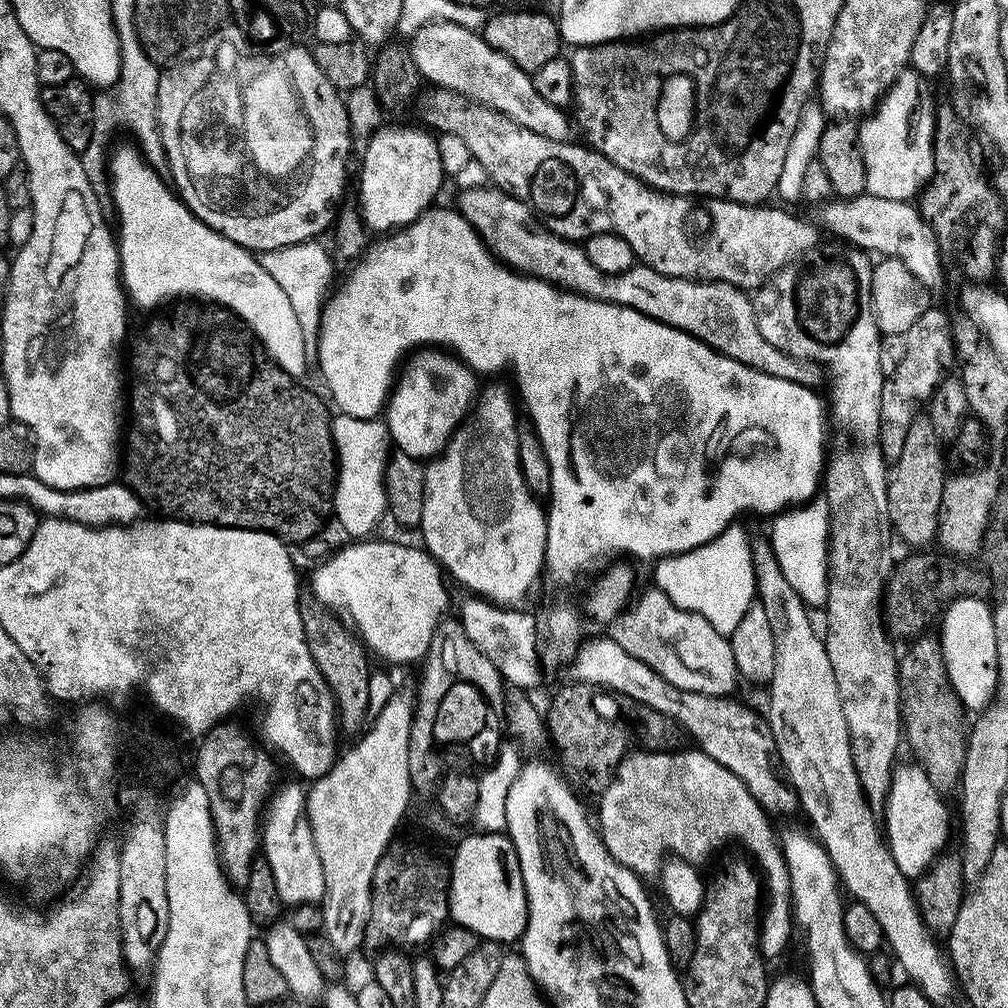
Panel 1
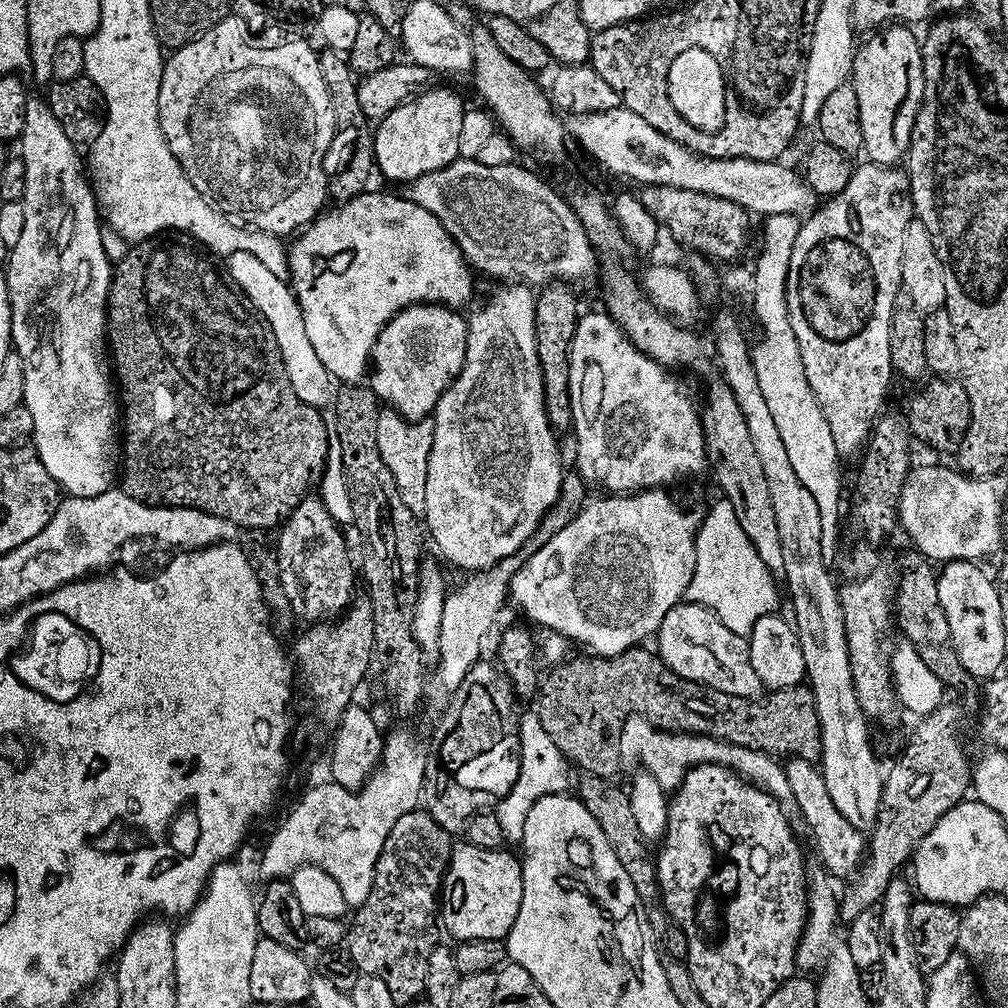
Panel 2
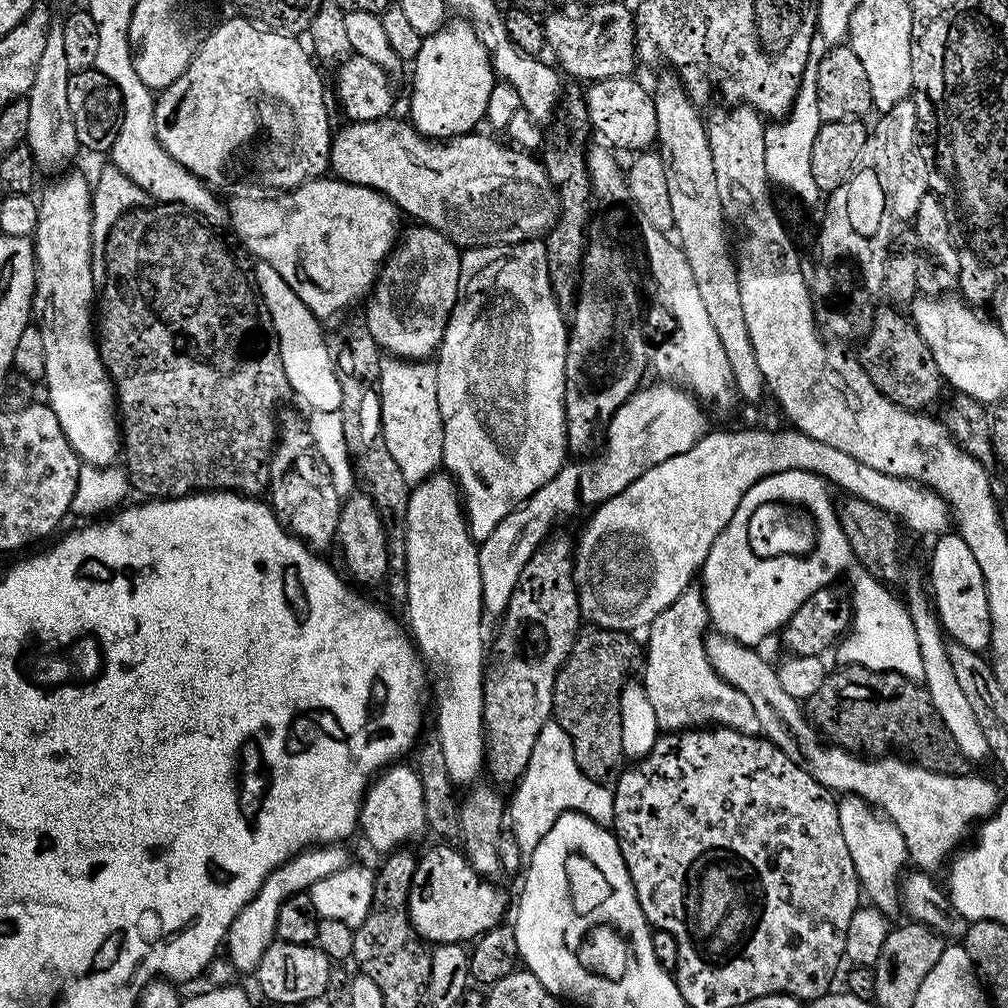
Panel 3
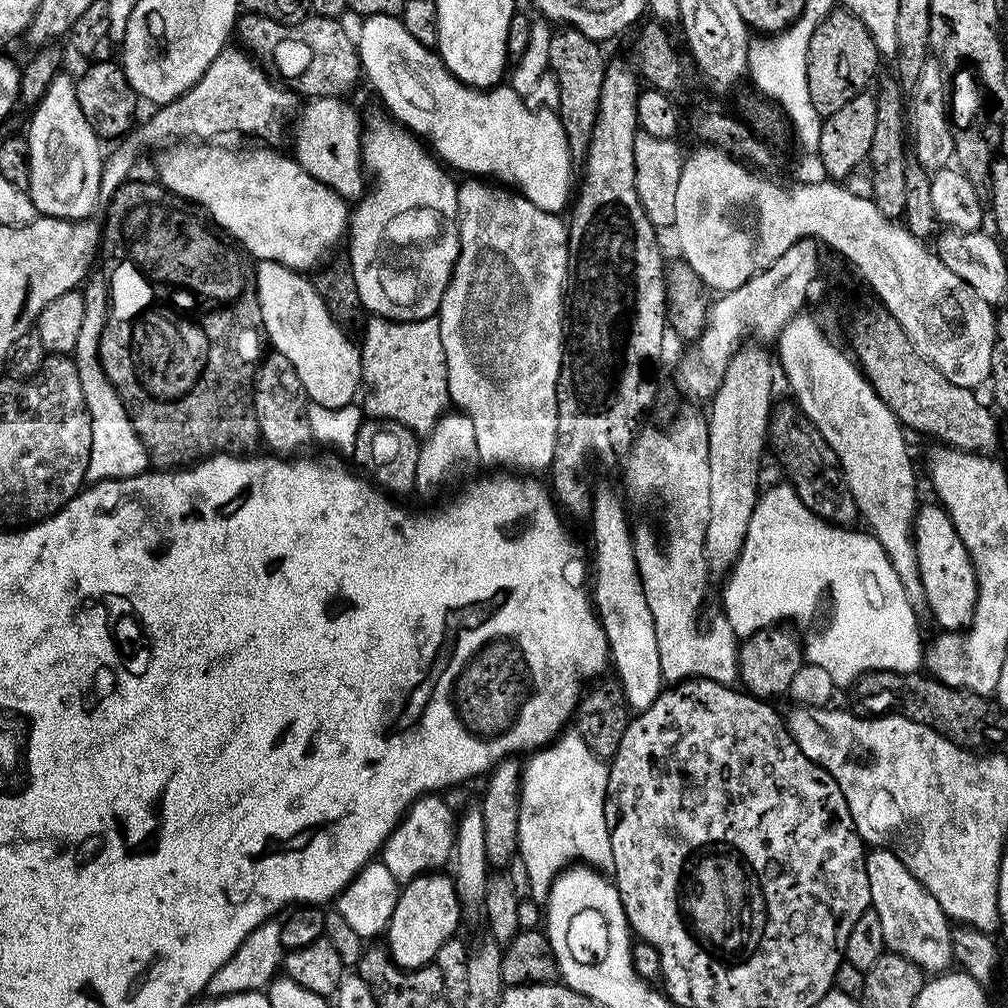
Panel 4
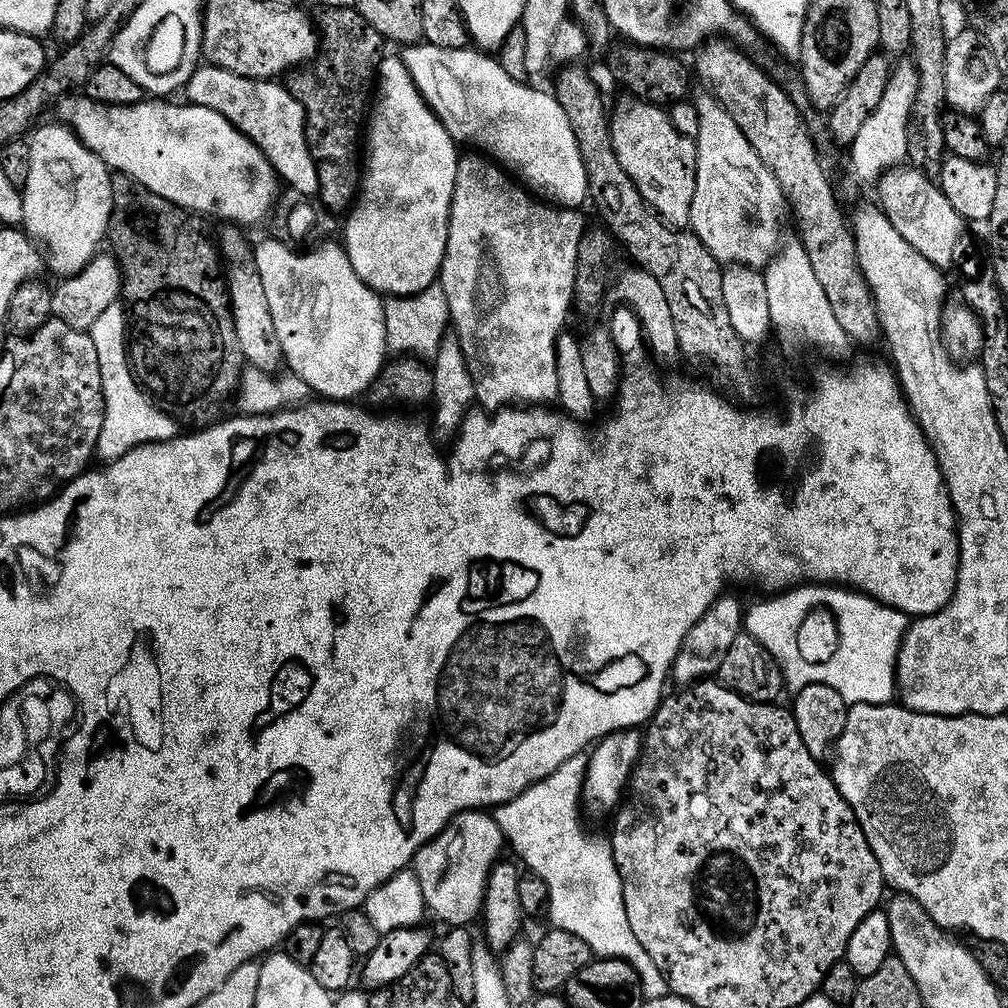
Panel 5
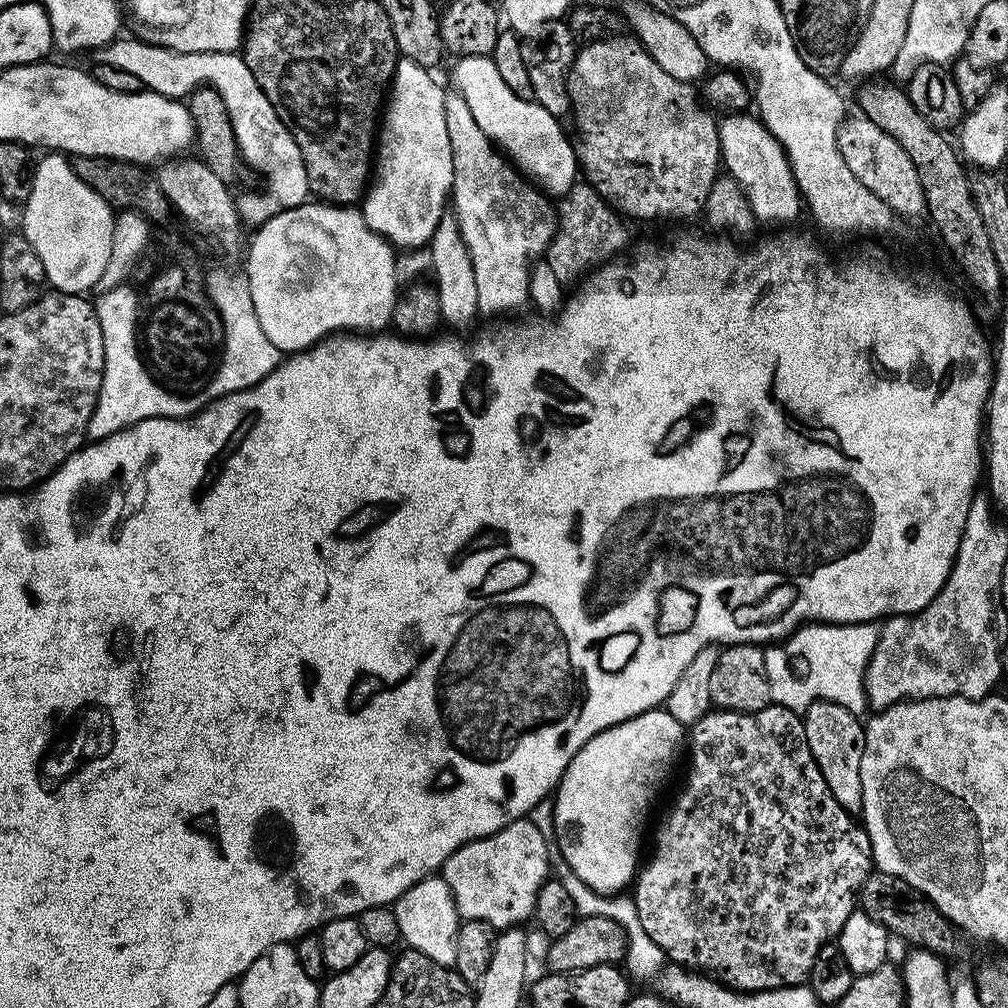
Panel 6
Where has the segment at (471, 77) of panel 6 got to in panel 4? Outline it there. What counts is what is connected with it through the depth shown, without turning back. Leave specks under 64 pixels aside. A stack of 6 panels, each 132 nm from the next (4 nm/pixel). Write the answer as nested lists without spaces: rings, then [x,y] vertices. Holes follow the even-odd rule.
[[[370,16],[361,24],[364,25],[360,28],[360,36],[358,35],[358,51],[366,80],[368,76],[369,82],[382,96],[386,104],[384,106],[390,111],[392,118],[424,141],[449,169],[457,168],[460,172],[468,172],[464,174],[475,174],[480,178],[495,178],[534,202],[538,210],[560,214],[564,207],[564,211],[569,207],[570,193],[574,188],[574,159],[568,149],[562,122],[555,111],[528,109],[524,105],[524,97],[518,95],[511,86],[481,90],[461,83],[429,45],[418,42],[418,38],[414,38],[406,30],[399,16]]]

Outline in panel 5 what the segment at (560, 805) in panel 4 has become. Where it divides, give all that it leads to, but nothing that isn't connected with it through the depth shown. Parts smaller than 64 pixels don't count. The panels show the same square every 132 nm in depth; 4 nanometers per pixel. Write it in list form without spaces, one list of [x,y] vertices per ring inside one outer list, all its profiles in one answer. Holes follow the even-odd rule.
[[[587,755],[566,758],[554,774],[546,774],[546,778],[534,782],[513,800],[496,805],[494,815],[511,848],[524,859],[528,867],[525,869],[546,882],[546,916],[551,927],[582,938],[597,957],[627,960],[640,976],[643,999],[662,998],[670,992],[668,979],[654,966],[654,958],[642,950],[634,930],[630,930],[622,898],[622,878],[614,866],[611,843],[588,836],[580,817],[587,769]]]

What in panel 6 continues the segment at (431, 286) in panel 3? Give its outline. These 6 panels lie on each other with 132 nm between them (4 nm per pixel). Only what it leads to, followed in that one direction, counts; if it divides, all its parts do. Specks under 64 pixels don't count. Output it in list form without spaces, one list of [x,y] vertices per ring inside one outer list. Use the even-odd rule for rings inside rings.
[[[397,59],[374,145],[374,175],[362,200],[364,221],[370,230],[400,250],[429,243],[446,214],[452,191],[454,162],[450,134],[446,134],[446,92],[432,75],[412,60]]]

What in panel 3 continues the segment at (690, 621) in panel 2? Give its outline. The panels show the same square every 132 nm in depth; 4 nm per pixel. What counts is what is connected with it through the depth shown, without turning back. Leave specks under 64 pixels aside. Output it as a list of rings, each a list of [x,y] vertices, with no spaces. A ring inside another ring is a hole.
[[[723,634],[713,637],[706,644],[708,661],[721,678],[729,680],[742,690],[742,694],[746,694],[746,698],[750,698],[764,739],[777,744],[824,788],[836,794],[861,796],[869,804],[879,806],[883,815],[902,830],[911,863],[917,869],[935,873],[935,868],[961,847],[960,839],[967,834],[968,827],[987,820],[1000,807],[1002,797],[999,790],[975,774],[954,776],[950,772],[931,772],[900,754],[865,759],[855,751],[825,742],[816,725],[808,719],[801,701],[790,698],[790,694],[782,690],[776,668],[768,665],[755,647],[740,644]]]

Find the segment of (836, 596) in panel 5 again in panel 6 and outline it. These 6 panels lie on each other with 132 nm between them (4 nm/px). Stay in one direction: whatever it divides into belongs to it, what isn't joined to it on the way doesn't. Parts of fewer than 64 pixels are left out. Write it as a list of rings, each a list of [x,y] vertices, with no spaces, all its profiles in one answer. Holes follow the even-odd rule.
[[[810,622],[801,625],[784,641],[769,645],[764,650],[771,701],[791,712],[803,714],[814,701],[828,700],[851,713],[863,715],[868,708],[864,688],[865,670],[878,636],[879,629],[870,622]]]

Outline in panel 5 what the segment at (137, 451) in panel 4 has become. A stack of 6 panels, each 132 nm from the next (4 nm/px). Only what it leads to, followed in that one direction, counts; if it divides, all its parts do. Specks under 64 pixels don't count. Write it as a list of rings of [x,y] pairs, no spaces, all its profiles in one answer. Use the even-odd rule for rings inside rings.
[[[123,303],[106,306],[106,310],[102,310],[102,314],[95,320],[90,335],[94,340],[94,350],[98,350],[98,370],[102,374],[104,395],[104,417],[102,430],[98,430],[95,455],[101,456],[99,459],[104,462],[117,460],[121,450],[129,452],[139,444],[169,440],[177,436],[176,417],[162,410],[159,403],[153,402],[132,375],[126,351],[126,309]]]

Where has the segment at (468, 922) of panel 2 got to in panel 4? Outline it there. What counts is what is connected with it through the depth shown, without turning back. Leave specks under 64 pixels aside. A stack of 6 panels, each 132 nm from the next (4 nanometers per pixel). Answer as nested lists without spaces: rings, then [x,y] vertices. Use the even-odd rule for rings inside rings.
[[[440,870],[424,872],[400,888],[400,897],[394,906],[394,914],[386,929],[386,937],[388,936],[386,947],[399,968],[422,968],[425,964],[433,963],[438,954],[438,946],[442,946],[442,942],[453,939],[457,935],[456,927],[460,924],[462,907],[459,898],[456,897],[453,877],[448,874],[443,876],[444,874]]]

